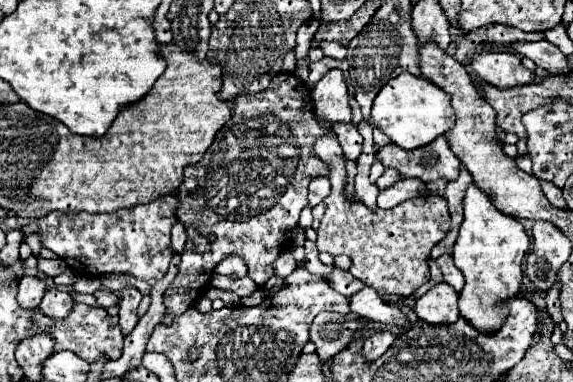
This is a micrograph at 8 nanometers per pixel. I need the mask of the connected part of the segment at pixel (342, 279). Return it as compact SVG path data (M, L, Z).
M337 267L329 273L329 283L333 289L337 289L345 297L351 297L355 295L355 291L363 289L363 283L359 283L359 279L355 279L349 271L341 271Z

